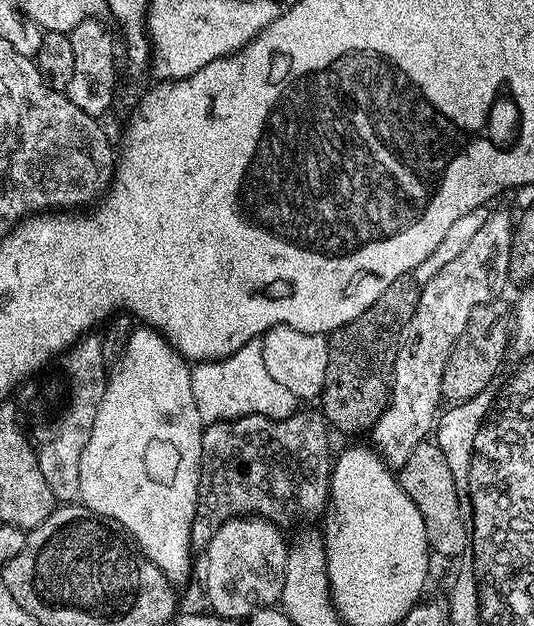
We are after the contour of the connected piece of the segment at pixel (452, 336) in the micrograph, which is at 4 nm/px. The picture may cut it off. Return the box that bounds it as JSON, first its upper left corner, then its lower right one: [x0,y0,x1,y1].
[370,211,514,470]

